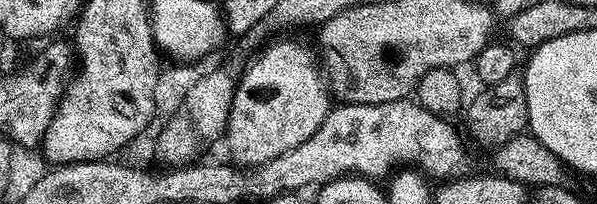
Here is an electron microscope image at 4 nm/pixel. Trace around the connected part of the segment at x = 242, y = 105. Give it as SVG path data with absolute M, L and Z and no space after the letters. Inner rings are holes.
M287 40L270 44L248 66L247 73L238 77L228 112L225 129L227 148L243 166L269 162L269 158L277 158L277 154L285 154L285 150L301 146L301 142L305 142L305 138L313 135L321 122L325 122L333 107L328 81L320 65L319 68L315 65L310 50L298 48Z

